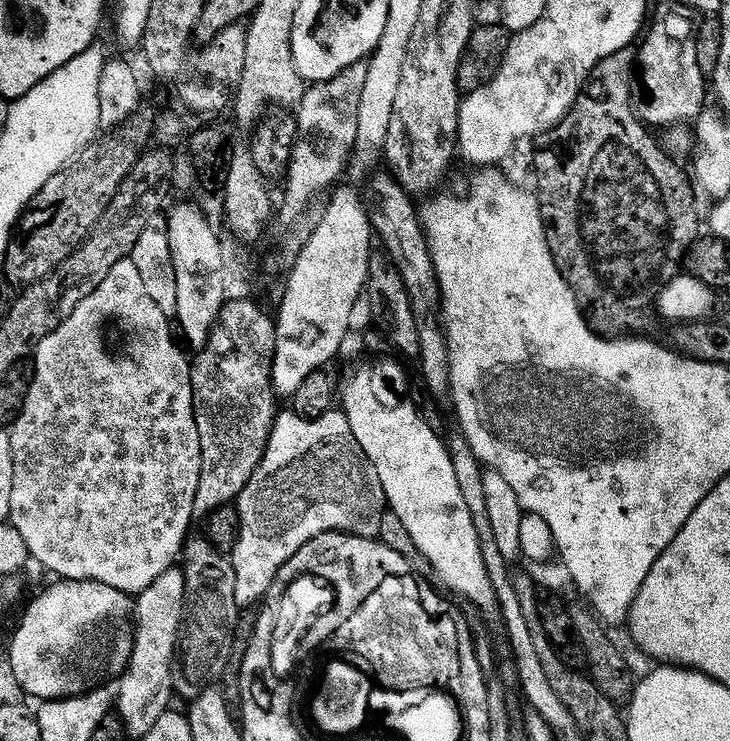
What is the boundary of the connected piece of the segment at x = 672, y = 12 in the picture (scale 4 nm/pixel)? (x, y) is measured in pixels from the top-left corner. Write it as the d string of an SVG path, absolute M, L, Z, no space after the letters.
M681 2L668 4L653 20L651 17L639 41L638 76L639 79L640 76L644 79L644 88L652 99L648 109L642 112L643 119L649 125L676 126L681 122L695 119L705 107L706 77L702 74L702 70L698 70L698 62L694 58L698 28L695 23L692 25L692 15L694 15L693 9Z

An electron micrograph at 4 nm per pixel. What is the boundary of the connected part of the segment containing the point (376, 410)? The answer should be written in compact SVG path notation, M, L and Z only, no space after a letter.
M349 379L342 388L342 411L350 422L350 430L362 446L366 458L378 470L378 482L382 482L384 499L387 507L406 526L407 533L414 540L414 546L423 556L427 567L436 571L436 576L452 592L465 596L476 608L484 612L495 613L497 603L494 586L490 582L490 574L483 565L482 550L479 548L478 534L471 522L470 512L463 502L462 492L454 476L445 441L436 437L436 432L418 414L418 408L413 403L408 408L384 408L384 404L376 404L376 396L368 396L368 380Z

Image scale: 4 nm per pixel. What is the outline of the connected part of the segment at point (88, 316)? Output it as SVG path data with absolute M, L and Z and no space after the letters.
M127 259L114 262L110 274L106 274L106 278L98 282L94 294L86 294L86 298L82 298L82 302L78 302L78 306L70 310L68 317L38 342L30 364L30 390L26 394L18 418L10 425L14 480L7 522L22 534L29 557L33 561L36 559L46 571L53 572L53 577L66 580L97 580L106 582L106 586L114 586L119 592L135 594L146 590L146 586L150 586L150 582L154 582L158 574L173 567L181 555L185 539L190 532L188 523L194 520L192 507L194 490L198 490L200 443L198 426L194 422L190 360L187 355L184 357L180 353L179 346L172 341L168 324L169 317L164 316L157 303L146 294L145 283L141 281L138 267Z

